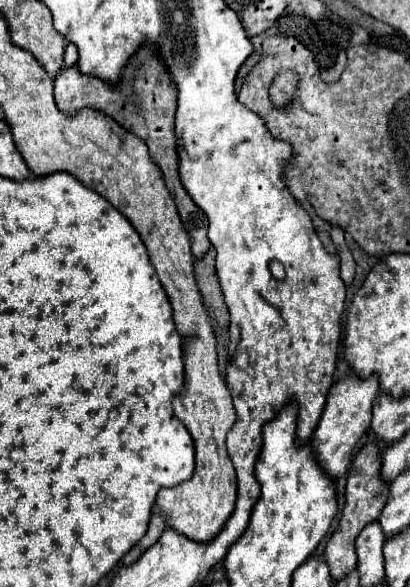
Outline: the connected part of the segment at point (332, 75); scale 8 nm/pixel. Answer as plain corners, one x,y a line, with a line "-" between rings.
342,49
339,51
336,63
329,69
321,69
320,77
325,83
333,83
339,80
342,72
344,71
347,63
346,51

